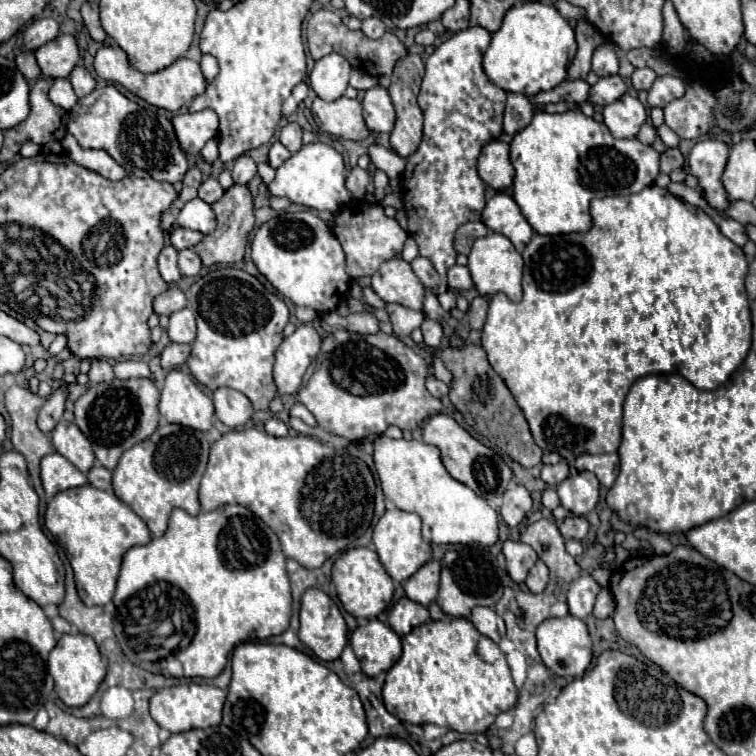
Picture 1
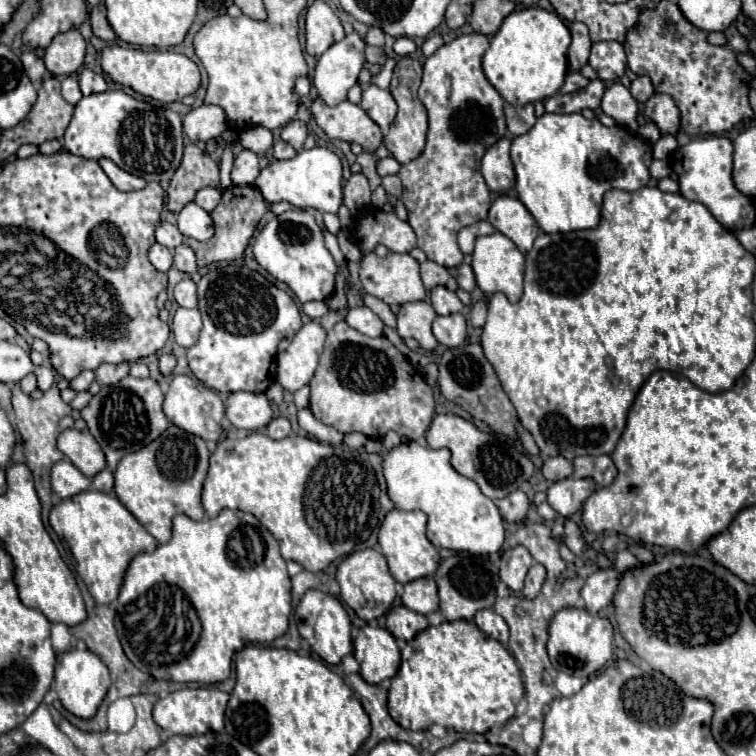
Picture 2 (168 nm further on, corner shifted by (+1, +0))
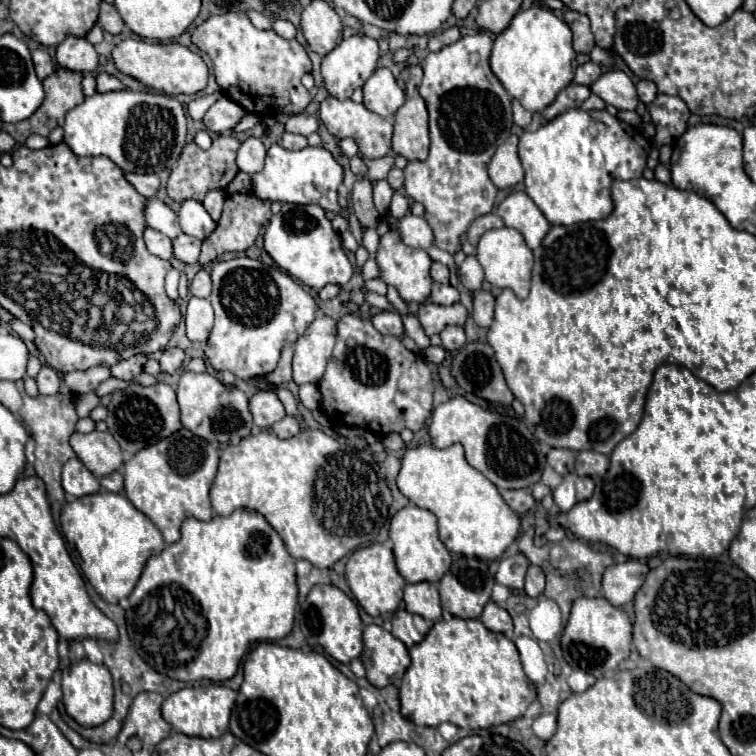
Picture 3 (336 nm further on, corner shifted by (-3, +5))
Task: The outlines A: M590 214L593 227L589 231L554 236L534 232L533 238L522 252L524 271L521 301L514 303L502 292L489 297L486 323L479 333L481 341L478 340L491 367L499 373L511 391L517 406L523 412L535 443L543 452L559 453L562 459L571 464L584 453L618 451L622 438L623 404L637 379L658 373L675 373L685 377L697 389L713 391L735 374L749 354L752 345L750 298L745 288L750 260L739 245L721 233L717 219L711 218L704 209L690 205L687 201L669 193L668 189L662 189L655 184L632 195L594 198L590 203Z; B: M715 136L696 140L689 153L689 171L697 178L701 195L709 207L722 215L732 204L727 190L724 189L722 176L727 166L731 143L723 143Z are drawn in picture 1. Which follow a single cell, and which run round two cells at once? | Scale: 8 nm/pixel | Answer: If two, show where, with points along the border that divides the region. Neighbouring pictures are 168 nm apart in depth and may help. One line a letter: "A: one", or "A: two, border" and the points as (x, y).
A: one
B: one

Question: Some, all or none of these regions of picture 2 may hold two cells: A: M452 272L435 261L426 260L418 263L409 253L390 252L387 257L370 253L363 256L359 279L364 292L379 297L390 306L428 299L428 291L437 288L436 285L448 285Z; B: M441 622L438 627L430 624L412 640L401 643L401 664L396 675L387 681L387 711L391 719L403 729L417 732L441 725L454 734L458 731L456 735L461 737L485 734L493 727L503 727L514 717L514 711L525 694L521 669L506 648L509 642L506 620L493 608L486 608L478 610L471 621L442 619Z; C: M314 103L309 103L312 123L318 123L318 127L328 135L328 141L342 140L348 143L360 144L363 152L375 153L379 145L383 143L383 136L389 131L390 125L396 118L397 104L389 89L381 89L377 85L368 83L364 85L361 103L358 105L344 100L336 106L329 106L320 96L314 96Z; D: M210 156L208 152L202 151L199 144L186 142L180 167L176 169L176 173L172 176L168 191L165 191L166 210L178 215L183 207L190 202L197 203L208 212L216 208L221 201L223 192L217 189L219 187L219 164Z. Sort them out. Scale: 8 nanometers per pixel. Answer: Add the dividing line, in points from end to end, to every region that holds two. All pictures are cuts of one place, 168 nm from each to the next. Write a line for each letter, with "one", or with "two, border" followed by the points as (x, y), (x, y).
A: two, border (419, 263), (419, 275), (427, 291)
B: two, border (473, 620), (484, 632), (495, 638), (505, 647)
C: two, border (359, 104), (367, 116), (384, 134)
D: two, border (216, 187), (203, 186), (194, 195), (193, 202)

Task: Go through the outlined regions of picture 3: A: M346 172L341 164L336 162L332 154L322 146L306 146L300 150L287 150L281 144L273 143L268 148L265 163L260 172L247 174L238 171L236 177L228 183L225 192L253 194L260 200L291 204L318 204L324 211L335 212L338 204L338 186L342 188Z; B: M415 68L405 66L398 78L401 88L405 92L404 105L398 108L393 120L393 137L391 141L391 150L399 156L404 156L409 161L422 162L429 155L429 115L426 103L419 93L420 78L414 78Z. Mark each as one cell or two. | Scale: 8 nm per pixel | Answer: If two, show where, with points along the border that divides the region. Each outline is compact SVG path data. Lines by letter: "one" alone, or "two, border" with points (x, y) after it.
A: one
B: one

